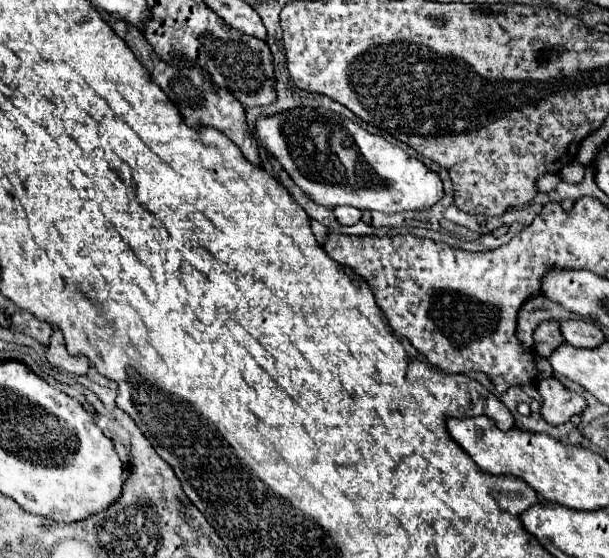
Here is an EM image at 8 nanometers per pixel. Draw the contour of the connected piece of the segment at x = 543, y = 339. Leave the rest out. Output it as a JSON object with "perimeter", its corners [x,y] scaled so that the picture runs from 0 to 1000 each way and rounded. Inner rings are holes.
{"perimeter":[[[905,572],[905,575],[892,575],[892,579],[878,590],[875,604],[878,604],[875,625],[878,625],[878,633],[888,636],[888,640],[901,640],[918,618],[928,615],[928,608],[924,608],[924,600],[921,600],[921,590],[918,590],[918,575],[908,575],[908,572]]]}

